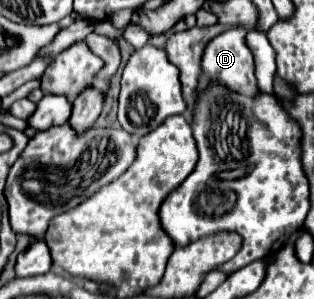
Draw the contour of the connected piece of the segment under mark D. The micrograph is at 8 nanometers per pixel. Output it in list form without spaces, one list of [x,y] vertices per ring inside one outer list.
[[[229,28],[215,36],[203,54],[201,66],[201,86],[205,76],[213,80],[223,80],[229,88],[245,94],[257,94],[257,78],[253,74],[253,54],[245,44],[245,28]]]

